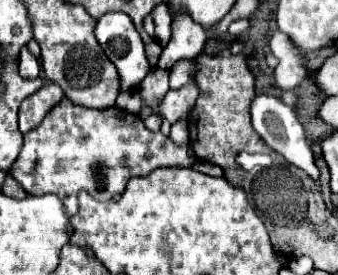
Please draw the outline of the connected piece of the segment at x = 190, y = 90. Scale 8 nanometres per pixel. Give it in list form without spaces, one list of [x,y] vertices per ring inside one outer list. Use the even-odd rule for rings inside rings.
[[[186,84],[180,90],[170,90],[164,98],[164,102],[154,110],[160,116],[164,116],[170,124],[174,124],[178,120],[178,116],[186,116],[190,112],[190,108],[194,108],[194,102],[198,98],[198,86]]]

